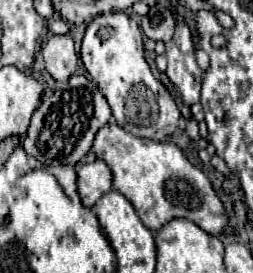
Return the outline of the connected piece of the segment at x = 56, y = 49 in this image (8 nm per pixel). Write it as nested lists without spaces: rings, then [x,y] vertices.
[[[68,34],[52,36],[42,48],[42,56],[48,74],[58,82],[68,82],[68,78],[76,72],[78,56],[74,50],[74,42]]]

